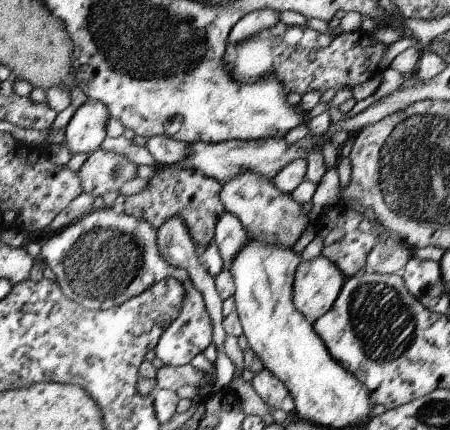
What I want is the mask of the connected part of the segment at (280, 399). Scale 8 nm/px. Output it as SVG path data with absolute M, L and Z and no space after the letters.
M263 368L254 376L251 385L257 395L269 406L293 414L295 402L285 384L276 378L268 369Z

